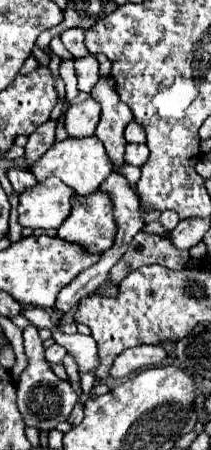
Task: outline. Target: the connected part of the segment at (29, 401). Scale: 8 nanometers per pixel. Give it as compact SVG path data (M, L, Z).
M26 326L22 330L24 336L24 350L28 356L28 366L20 374L20 384L18 384L18 410L26 422L26 426L34 426L38 430L54 430L58 422L64 422L72 408L76 406L76 392L68 382L62 382L56 378L56 374L48 368L46 358L44 358L44 346L38 336L38 328Z

